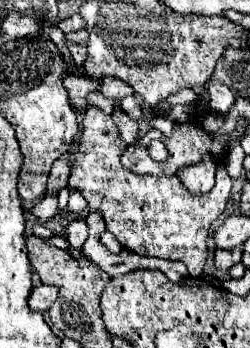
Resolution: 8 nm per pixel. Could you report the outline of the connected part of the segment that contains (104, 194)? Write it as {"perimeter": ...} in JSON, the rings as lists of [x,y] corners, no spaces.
{"perimeter":[[[90,106],[82,120],[80,138],[76,140],[68,190],[78,190],[86,198],[88,212],[98,212],[106,222],[106,230],[112,232],[126,250],[142,256],[180,260],[192,278],[200,278],[210,226],[224,212],[230,198],[232,180],[226,168],[220,166],[216,170],[216,184],[206,196],[192,196],[178,176],[138,176],[122,168],[120,156],[124,150],[126,142],[120,138],[112,116]]]}

